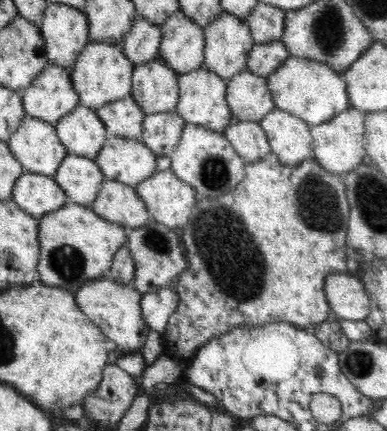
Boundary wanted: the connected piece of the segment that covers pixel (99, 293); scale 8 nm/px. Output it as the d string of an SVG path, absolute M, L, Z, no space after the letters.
M97 278L90 280L90 283L82 284L78 291L74 293L75 302L94 322L107 339L112 339L116 343L116 349L128 353L136 353L142 350L146 338L148 337L149 327L143 320L140 312L141 296L131 285L126 285L110 278Z

